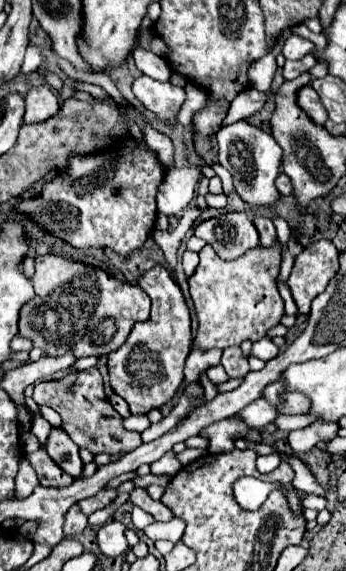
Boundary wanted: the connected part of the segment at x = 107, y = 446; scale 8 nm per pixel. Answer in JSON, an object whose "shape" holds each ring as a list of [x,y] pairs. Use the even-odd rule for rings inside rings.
{"shape":[[[97,367],[79,371],[77,375],[67,375],[57,381],[41,381],[35,385],[33,399],[37,405],[53,407],[61,415],[63,429],[67,429],[71,439],[91,453],[127,453],[143,445],[141,433],[127,431],[123,427],[123,417],[111,407],[109,399],[105,397],[103,379]]]}

